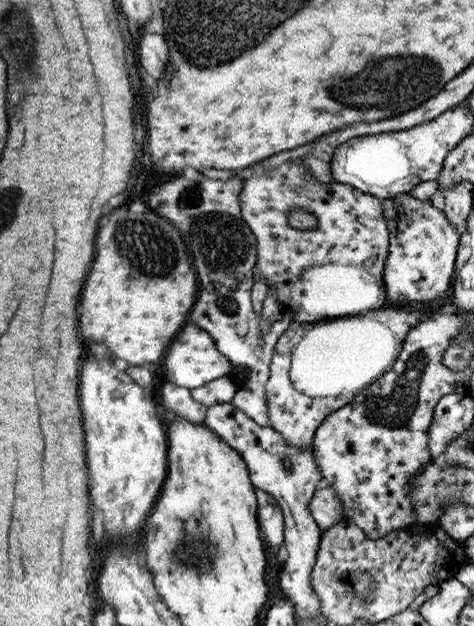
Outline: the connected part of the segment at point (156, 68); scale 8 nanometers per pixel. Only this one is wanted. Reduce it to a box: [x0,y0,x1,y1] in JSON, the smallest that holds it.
[139,32,169,80]

